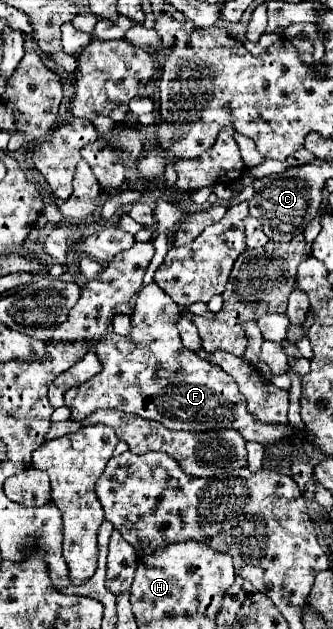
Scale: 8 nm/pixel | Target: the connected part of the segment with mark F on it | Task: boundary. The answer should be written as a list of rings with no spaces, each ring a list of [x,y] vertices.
[[[156,283],[144,285],[136,295],[136,307],[132,313],[134,339],[130,335],[120,337],[116,333],[102,337],[94,347],[100,357],[102,371],[84,385],[66,391],[64,401],[72,411],[72,419],[82,421],[96,409],[118,409],[160,421],[168,429],[236,429],[246,441],[258,441],[262,445],[292,437],[294,431],[290,425],[258,423],[254,415],[246,411],[244,395],[238,391],[234,379],[220,367],[210,365],[194,351],[182,347],[176,329],[178,317],[182,317],[180,307]]]

